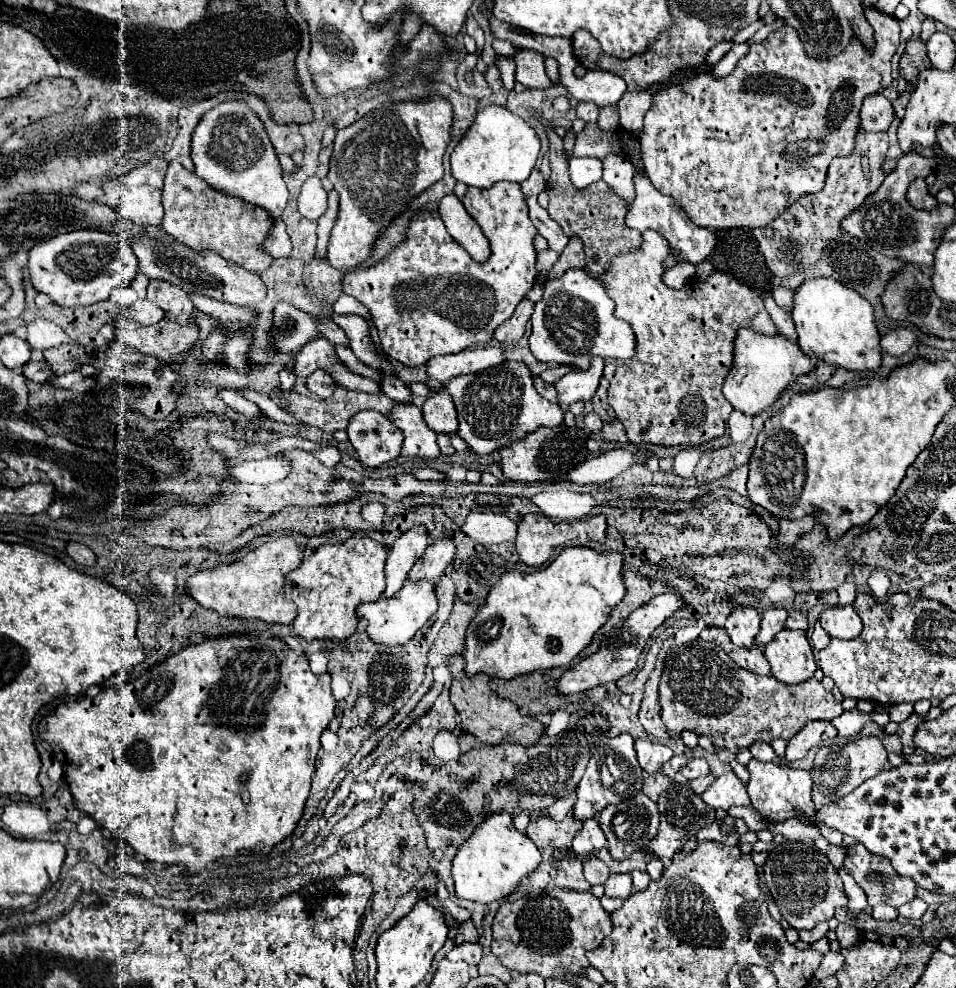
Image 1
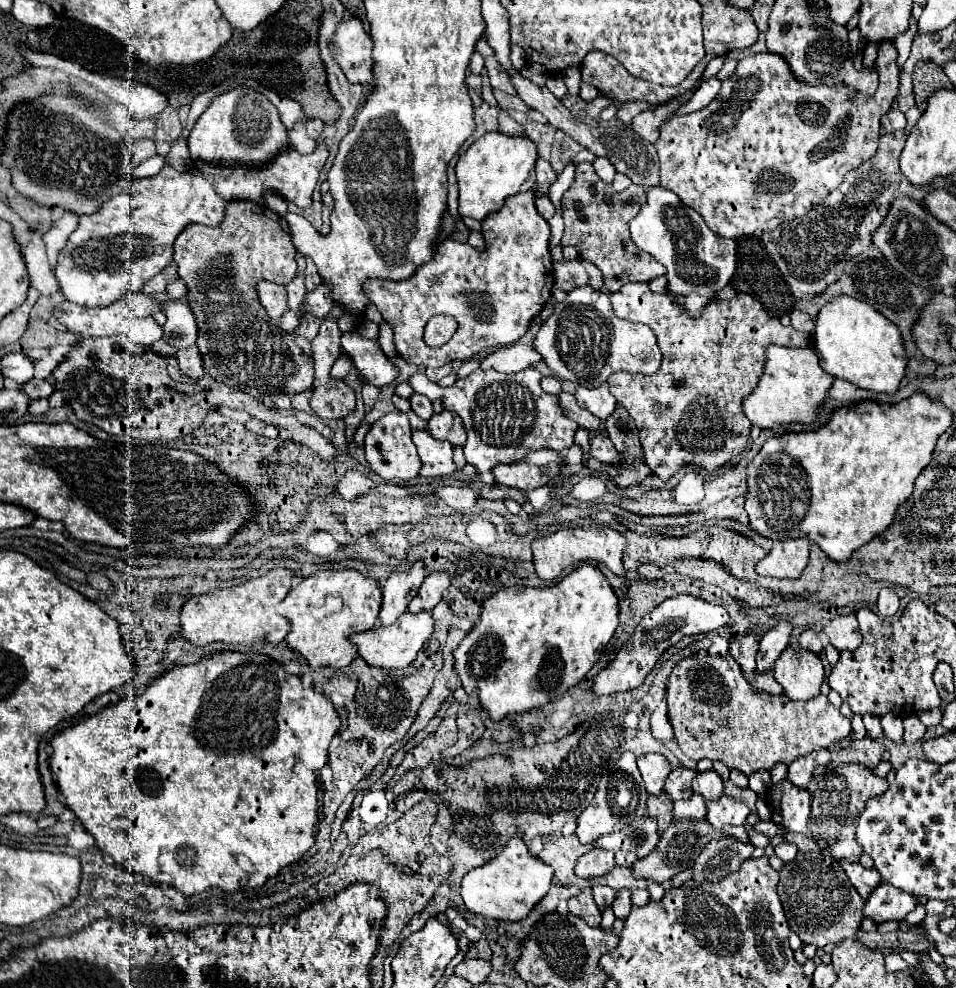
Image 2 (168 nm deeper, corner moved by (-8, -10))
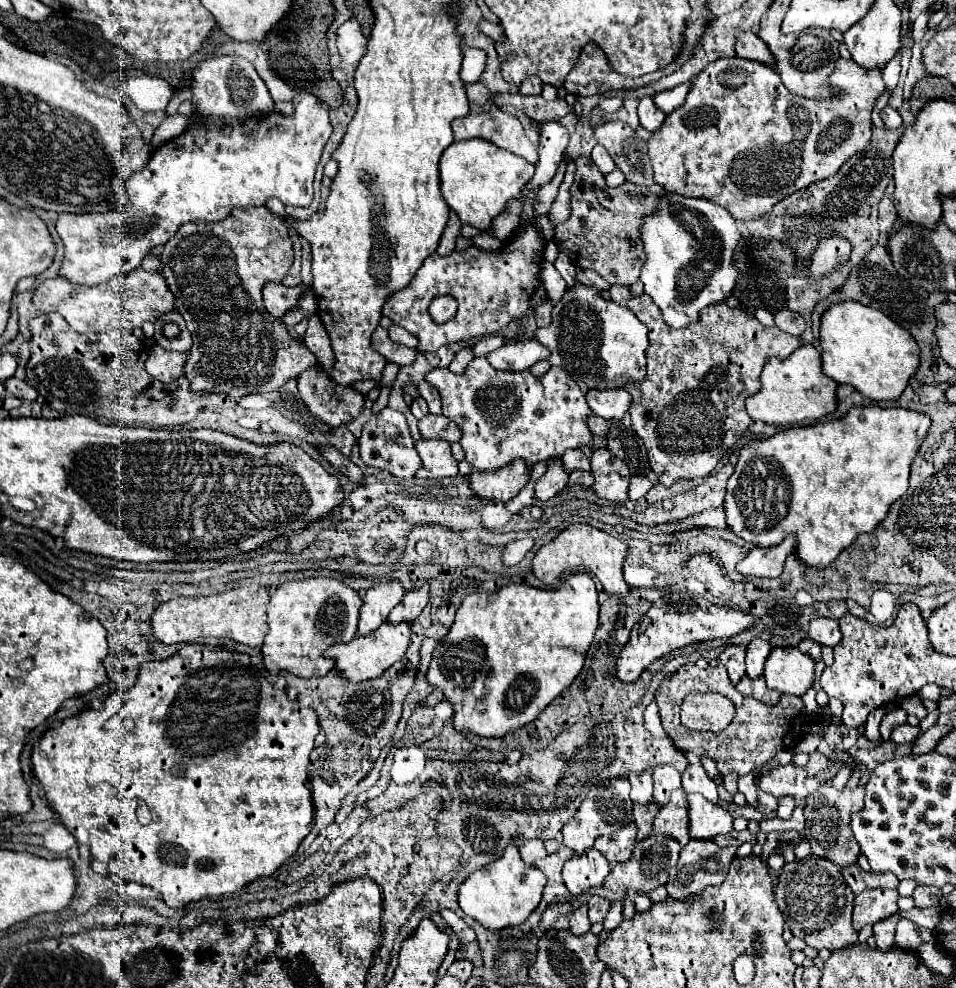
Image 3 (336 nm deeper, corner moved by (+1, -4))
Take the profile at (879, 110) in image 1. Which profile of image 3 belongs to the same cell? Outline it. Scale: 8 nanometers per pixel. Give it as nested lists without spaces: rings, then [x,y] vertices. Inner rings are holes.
[[[886,106],[886,108],[880,112],[880,116],[882,116],[886,128],[900,128],[900,126],[902,126],[902,116],[900,116],[892,106]]]

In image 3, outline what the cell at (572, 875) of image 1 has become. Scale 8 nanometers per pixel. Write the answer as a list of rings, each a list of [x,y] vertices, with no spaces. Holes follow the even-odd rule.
[[[582,904],[578,910],[574,910],[570,914],[570,932],[574,932],[574,936],[582,936],[586,932],[590,932],[590,920],[588,920],[588,906]]]

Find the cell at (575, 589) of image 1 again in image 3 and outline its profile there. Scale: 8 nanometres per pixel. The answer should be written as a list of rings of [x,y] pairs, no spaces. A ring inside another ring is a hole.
[[[590,574],[568,576],[558,590],[540,590],[540,588],[532,588],[532,586],[526,586],[526,584],[508,584],[502,590],[498,590],[496,594],[492,594],[492,596],[486,594],[486,592],[468,594],[462,600],[460,608],[456,610],[454,624],[450,626],[446,638],[442,642],[438,642],[438,646],[432,652],[432,662],[428,666],[426,680],[428,680],[430,686],[440,688],[444,692],[444,700],[452,704],[452,708],[454,708],[454,720],[452,722],[454,722],[454,728],[458,732],[464,730],[464,732],[470,732],[470,734],[476,734],[476,736],[482,736],[482,738],[504,738],[508,732],[514,732],[514,730],[534,722],[538,718],[538,714],[556,696],[560,696],[560,692],[564,688],[568,688],[574,682],[574,678],[580,674],[580,670],[584,666],[584,658],[586,658],[584,654],[588,652],[588,648],[592,644],[596,626],[598,626],[598,592],[596,592],[596,586],[594,586],[594,580],[590,578]]]

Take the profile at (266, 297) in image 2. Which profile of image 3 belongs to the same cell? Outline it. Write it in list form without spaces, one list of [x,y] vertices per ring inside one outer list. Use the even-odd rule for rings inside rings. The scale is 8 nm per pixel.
[[[268,282],[264,286],[264,306],[274,318],[282,318],[286,312],[298,306],[298,300],[310,290],[310,284],[298,284],[288,288],[280,282]]]

